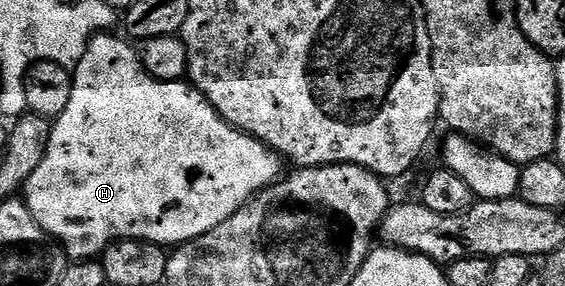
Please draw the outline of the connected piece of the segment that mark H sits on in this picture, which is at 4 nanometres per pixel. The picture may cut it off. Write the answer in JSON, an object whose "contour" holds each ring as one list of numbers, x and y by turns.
{"contour":[[98,34,89,41,89,45,83,50,83,58,79,58,77,67,71,72,73,77,71,102,67,102,67,110,63,110,63,114,52,121,53,129,47,146,47,154,43,158,39,170,35,170,35,174,31,174,31,178,23,189,25,205,31,210,35,222,39,222,39,226,43,226,43,230,48,236,52,236,73,260,100,257,105,249,117,240,146,240,162,246,185,244,188,240,194,240,207,234,207,230,215,230,215,226,219,226,219,222,227,222,227,218,231,218,231,214,240,210,258,192,276,184,282,175,282,157,272,152,266,144,259,142,253,136,249,136,237,128,232,128,218,114,215,106,211,106,211,102,207,102,204,94,198,88,194,88,192,84,179,80,157,80,142,68,138,49,128,39,122,38,120,35,118,35,119,37,113,35]]}

